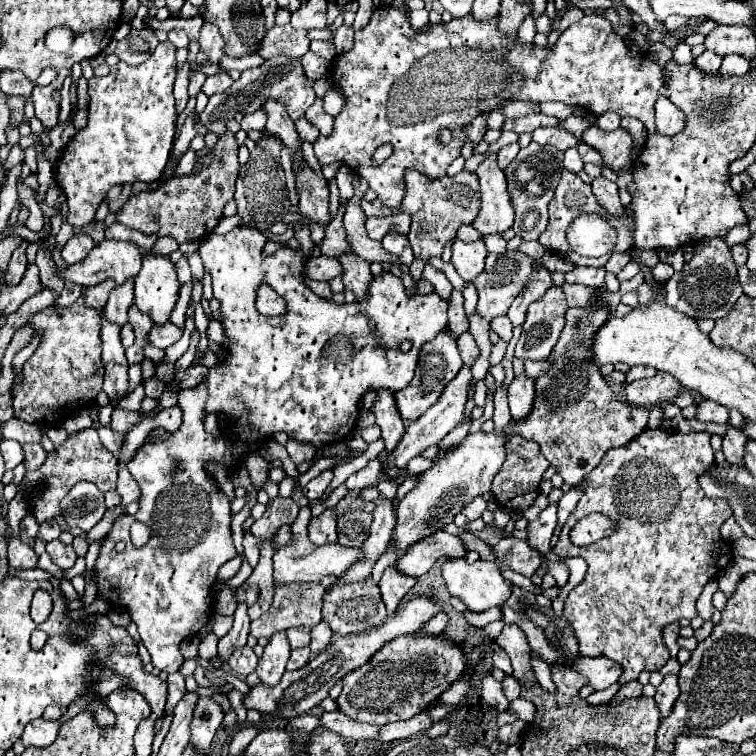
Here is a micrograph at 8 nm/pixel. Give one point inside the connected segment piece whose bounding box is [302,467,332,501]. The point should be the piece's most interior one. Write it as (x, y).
(314, 489)

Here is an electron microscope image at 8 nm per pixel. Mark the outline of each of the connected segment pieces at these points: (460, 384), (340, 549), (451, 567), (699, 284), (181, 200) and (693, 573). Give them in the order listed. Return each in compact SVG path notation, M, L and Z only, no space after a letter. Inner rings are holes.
M462 367L460 373L446 385L444 393L440 395L440 401L436 401L436 405L432 405L432 409L428 409L424 413L424 417L412 421L400 441L400 445L396 445L396 449L388 455L388 463L394 463L396 467L406 467L408 461L416 455L420 455L426 447L436 445L444 435L448 435L462 419L464 419L464 407L468 401L468 385L472 381L472 373L468 371L468 367Z
M302 507L296 521L292 523L292 543L284 545L284 547L276 547L274 551L274 583L298 583L298 581L316 581L320 583L322 577L326 575L334 575L334 577L342 577L356 561L362 559L362 549L356 547L344 547L340 543L332 543L332 545L324 545L324 547L316 547L308 541L306 535L306 527L310 521L310 507Z
M446 559L442 567L442 575L446 579L450 595L464 599L464 603L476 613L482 613L492 607L500 609L500 605L504 605L504 601L512 593L512 583L502 577L500 567L496 563L486 563L484 559L478 559L472 565L468 565L464 559Z
M722 239L702 241L694 247L694 257L682 271L674 273L666 283L666 303L674 309L696 319L720 319L726 317L732 305L742 295L742 287L736 275L736 263L730 247Z
M224 133L218 139L212 153L214 153L214 163L206 171L198 175L174 177L168 179L160 189L132 195L116 213L116 221L130 229L138 229L146 235L152 233L156 233L158 237L172 235L178 243L202 241L204 237L208 237L218 225L226 201L234 197L234 181L238 177L238 167L240 167L238 143L234 139L234 133Z
M646 429L634 437L628 445L608 449L600 465L588 473L582 485L582 497L572 511L570 519L560 531L560 541L554 553L560 557L582 557L588 563L588 573L580 585L576 585L564 603L564 617L572 623L580 653L586 657L604 655L624 667L620 685L638 679L642 671L658 671L668 659L668 647L662 641L662 629L678 619L694 619L696 599L704 585L714 579L732 559L732 549L720 537L720 525L730 517L732 509L728 501L710 499L700 489L698 477L704 469L716 465L714 449L710 447L712 433L680 433ZM588 513L606 513L616 521L616 531L592 545L576 547L570 541L570 529L578 519Z

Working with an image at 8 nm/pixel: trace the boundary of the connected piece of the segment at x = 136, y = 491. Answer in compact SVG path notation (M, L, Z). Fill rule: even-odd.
M126 465L120 467L120 479L118 479L116 491L122 497L122 505L128 505L128 503L132 503L132 501L136 501L140 497L140 487L138 487L136 479L130 475Z

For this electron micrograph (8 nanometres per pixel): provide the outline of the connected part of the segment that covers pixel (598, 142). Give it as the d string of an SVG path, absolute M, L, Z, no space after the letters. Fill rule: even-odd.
M590 125L582 137L586 145L592 149L600 151L604 163L614 171L614 169L626 169L630 165L630 147L632 147L632 137L624 129L616 131L602 131L598 125Z

